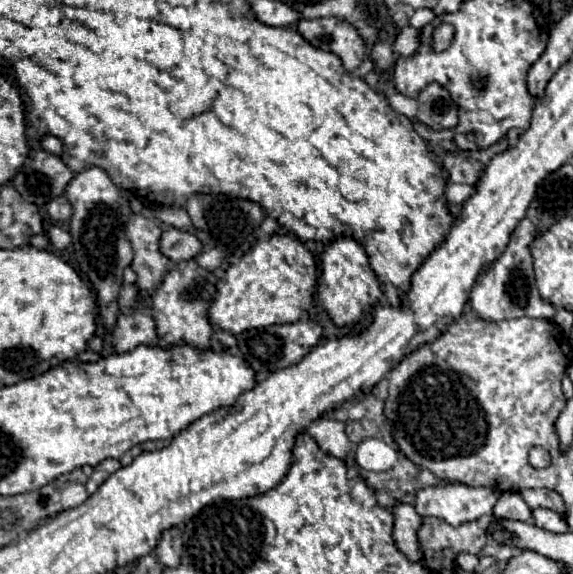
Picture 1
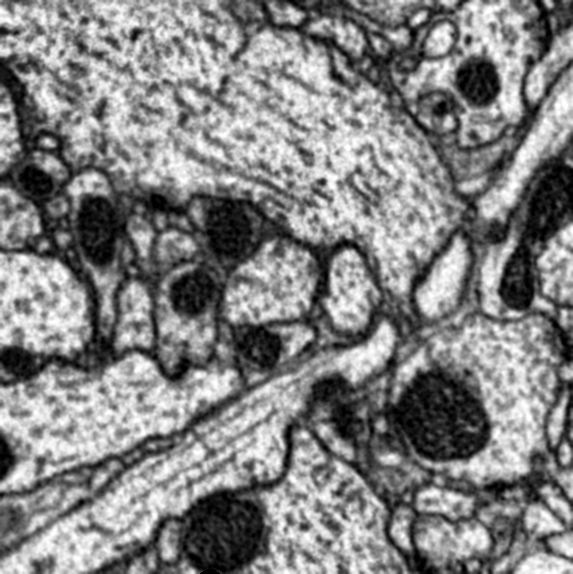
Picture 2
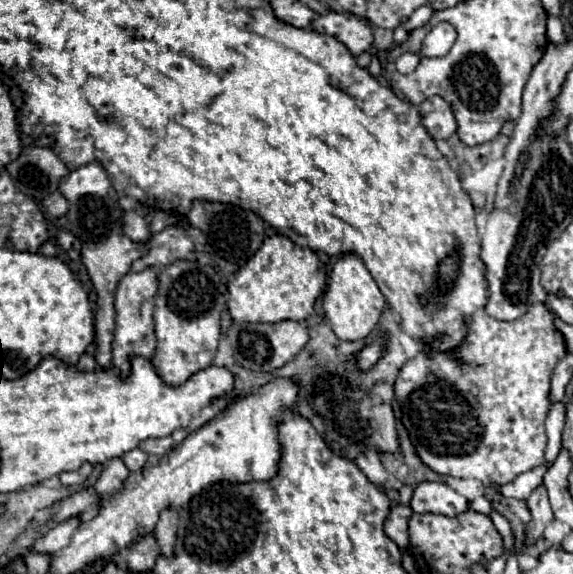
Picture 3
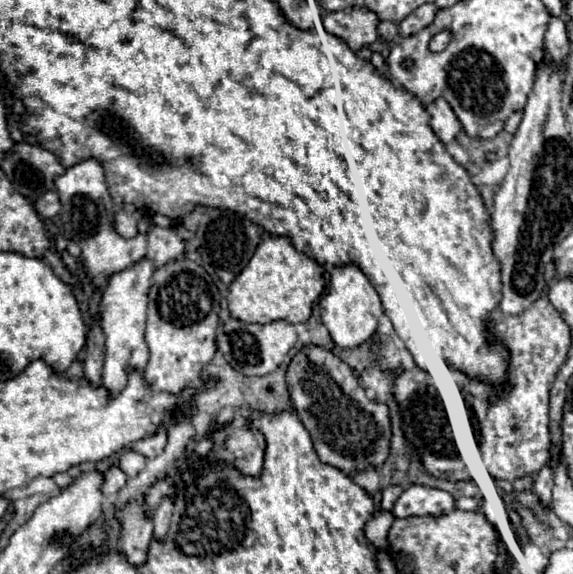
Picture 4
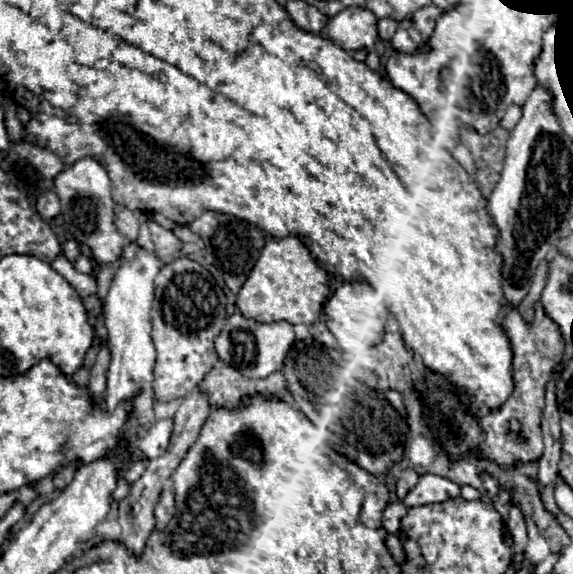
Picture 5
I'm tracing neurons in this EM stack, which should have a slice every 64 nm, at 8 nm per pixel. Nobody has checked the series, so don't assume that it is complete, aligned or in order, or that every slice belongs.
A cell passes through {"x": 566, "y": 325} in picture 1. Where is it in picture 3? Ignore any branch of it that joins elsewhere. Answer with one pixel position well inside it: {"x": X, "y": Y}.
{"x": 565, "y": 309}

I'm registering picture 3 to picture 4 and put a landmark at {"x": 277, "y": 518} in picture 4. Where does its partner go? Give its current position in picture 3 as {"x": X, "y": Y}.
{"x": 289, "y": 513}

